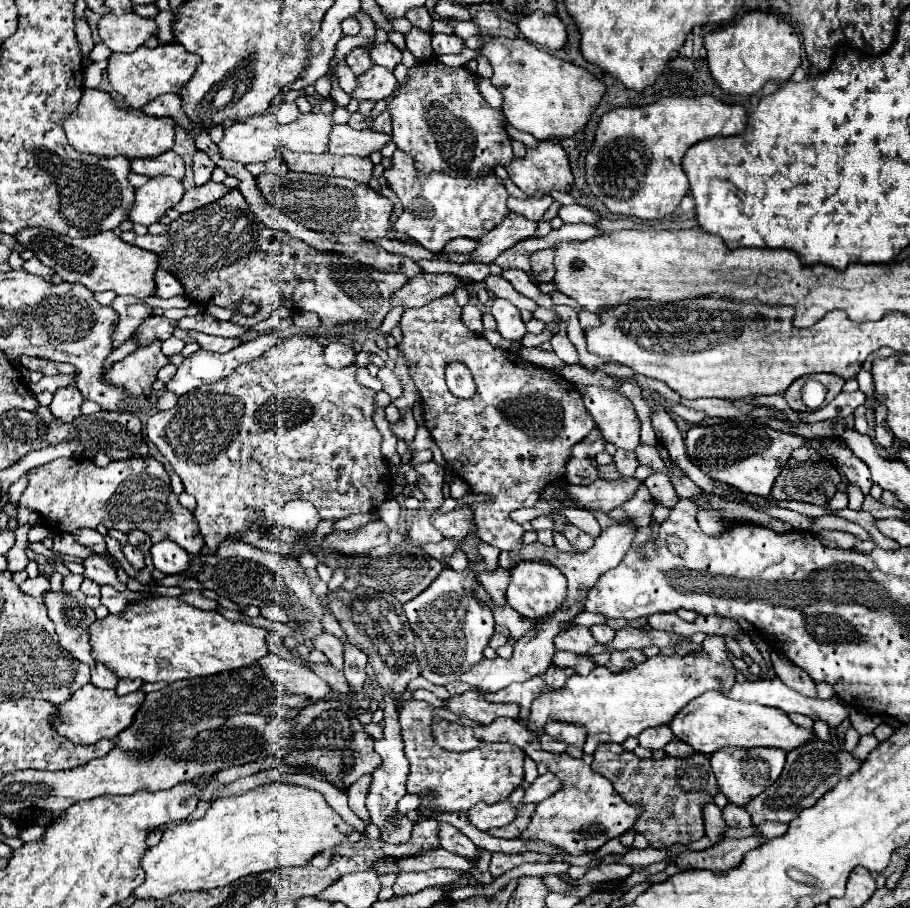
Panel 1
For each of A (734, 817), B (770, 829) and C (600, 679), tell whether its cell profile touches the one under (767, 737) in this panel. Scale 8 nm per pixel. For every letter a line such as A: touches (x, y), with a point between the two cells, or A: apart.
A: apart
B: apart
C: touches (696, 698)

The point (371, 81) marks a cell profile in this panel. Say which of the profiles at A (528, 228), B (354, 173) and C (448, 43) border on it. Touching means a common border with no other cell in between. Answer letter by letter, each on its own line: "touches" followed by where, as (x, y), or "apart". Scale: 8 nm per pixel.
A: apart
B: apart
C: apart

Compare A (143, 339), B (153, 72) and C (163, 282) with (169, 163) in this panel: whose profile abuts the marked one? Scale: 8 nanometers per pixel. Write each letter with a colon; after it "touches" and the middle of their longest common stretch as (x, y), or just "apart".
A: apart
B: apart
C: apart

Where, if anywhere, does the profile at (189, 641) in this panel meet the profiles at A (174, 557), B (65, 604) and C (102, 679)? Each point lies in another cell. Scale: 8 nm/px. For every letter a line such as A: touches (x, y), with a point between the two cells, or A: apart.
A: apart
B: touches (90, 643)
C: touches (110, 669)

